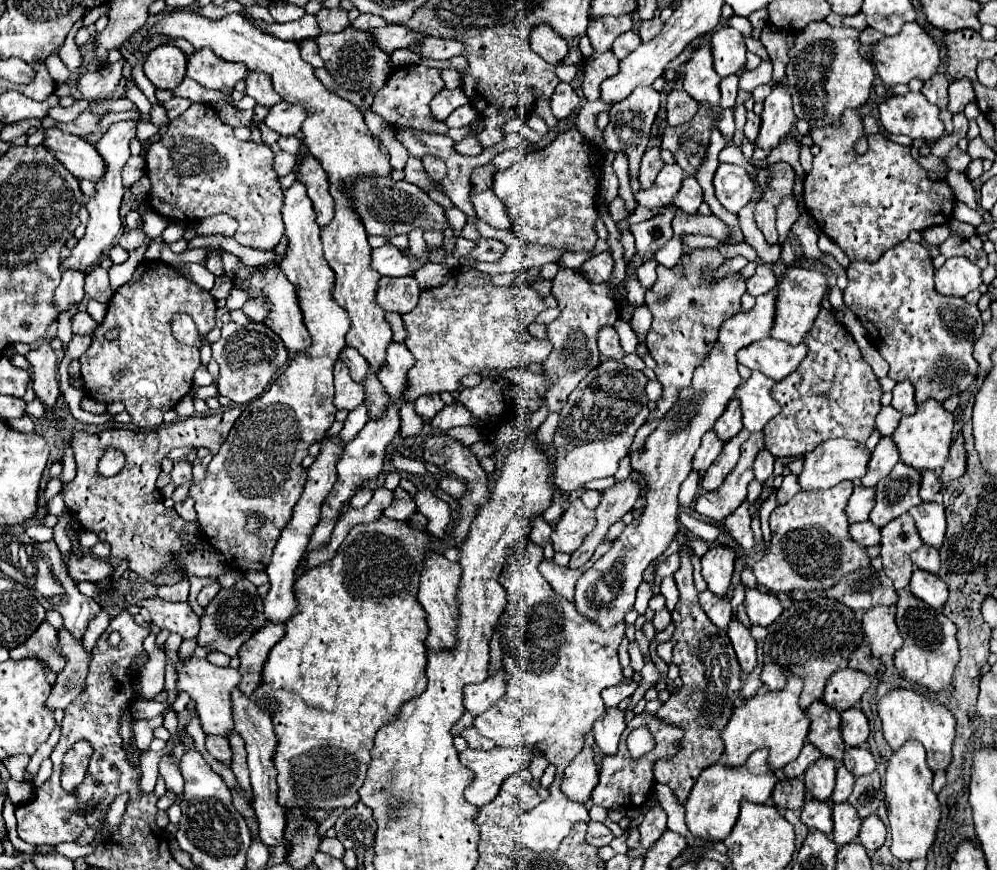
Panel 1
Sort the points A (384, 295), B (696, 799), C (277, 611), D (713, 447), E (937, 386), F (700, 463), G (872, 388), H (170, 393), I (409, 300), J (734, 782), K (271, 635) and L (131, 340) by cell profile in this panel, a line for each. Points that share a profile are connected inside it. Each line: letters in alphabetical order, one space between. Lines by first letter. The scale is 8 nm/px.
A I
B J
C
D F
E
G
H L
K

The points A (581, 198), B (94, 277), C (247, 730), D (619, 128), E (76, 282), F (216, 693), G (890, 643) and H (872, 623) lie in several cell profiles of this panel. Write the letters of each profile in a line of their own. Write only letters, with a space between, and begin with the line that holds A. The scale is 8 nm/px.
A
B
C
D
E
F
G H

